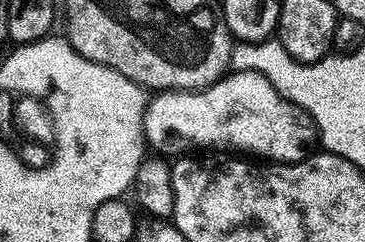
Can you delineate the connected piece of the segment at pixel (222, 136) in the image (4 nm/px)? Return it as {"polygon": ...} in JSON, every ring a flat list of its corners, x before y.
{"polygon":[[234,70,199,91,162,91,154,94,145,104,143,129,146,144,152,150,154,147,157,150,154,152,161,157,181,157,196,152,193,151,196,147,214,147,221,151,217,153,240,153,261,161,295,163,298,159,306,158,305,138,311,135,311,120,294,103,284,99,263,75]]}

